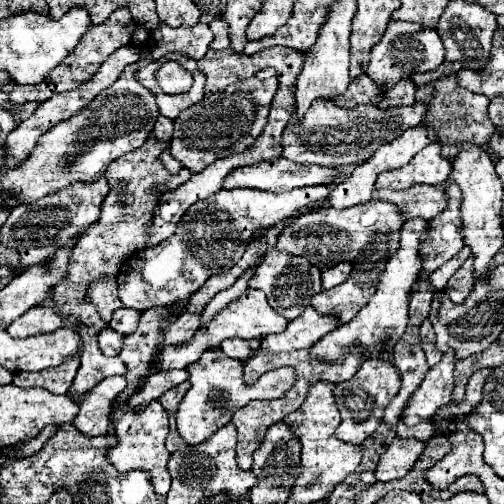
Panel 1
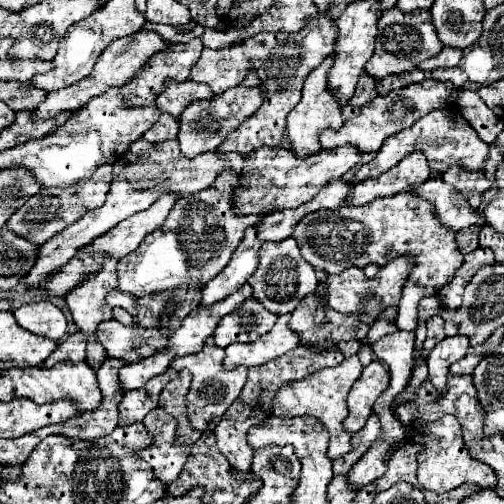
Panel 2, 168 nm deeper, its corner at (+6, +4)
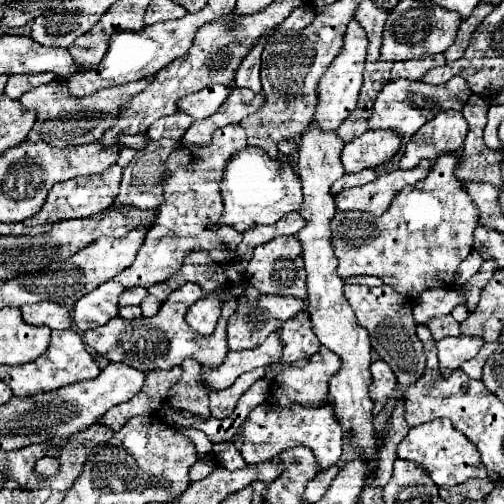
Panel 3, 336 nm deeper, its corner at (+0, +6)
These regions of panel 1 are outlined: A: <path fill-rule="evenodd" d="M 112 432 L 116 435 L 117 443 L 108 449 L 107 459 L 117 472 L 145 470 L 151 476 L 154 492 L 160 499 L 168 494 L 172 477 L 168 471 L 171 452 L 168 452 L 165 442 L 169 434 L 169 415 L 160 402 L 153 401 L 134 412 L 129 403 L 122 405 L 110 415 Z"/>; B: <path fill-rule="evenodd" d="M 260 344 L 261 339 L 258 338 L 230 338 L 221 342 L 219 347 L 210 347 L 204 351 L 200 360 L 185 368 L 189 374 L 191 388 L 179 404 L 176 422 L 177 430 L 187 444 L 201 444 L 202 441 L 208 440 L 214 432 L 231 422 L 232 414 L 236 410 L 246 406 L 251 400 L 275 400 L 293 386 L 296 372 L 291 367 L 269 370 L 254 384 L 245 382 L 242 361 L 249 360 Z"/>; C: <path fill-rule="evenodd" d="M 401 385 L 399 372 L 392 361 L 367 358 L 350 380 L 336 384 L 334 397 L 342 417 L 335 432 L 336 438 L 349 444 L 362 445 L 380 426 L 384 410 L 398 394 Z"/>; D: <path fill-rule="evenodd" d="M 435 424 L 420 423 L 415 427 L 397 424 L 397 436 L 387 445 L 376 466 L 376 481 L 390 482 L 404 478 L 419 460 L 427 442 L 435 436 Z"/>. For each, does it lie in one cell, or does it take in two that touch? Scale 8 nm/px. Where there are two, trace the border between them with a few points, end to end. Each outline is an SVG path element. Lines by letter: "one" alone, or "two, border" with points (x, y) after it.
A: one
B: two, border (219, 346), (226, 355), (241, 361)
C: one
D: two, border (397, 436), (417, 438), (426, 443)

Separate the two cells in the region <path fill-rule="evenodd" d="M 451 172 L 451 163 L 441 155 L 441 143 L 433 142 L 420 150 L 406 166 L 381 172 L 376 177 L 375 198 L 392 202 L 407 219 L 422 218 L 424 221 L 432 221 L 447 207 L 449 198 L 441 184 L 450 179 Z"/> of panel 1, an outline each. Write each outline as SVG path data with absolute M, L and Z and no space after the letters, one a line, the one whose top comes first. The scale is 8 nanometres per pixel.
M433 142L420 150L406 166L381 172L375 189L405 190L416 184L441 185L451 177L452 166L441 155L441 143Z
M416 184L405 190L376 190L375 198L395 204L407 219L422 218L432 221L444 212L448 204L448 195L442 185Z

